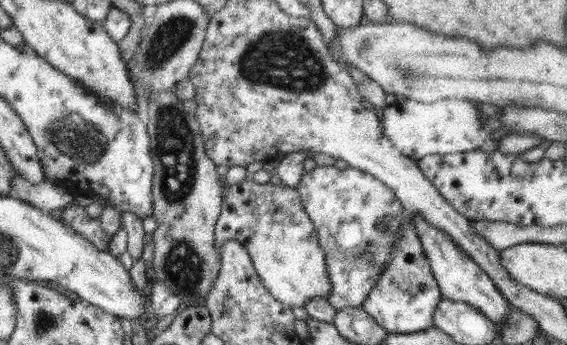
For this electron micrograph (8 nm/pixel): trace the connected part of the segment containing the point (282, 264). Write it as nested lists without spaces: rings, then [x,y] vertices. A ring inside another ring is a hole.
[[[251,176],[238,184],[227,184],[224,188],[221,213],[214,224],[214,245],[220,251],[227,240],[236,240],[248,251],[264,288],[280,302],[289,307],[304,306],[310,298],[326,298],[332,289],[326,266],[326,255],[319,245],[313,222],[304,210],[299,192],[285,184],[258,184]]]

